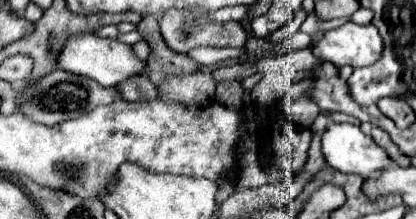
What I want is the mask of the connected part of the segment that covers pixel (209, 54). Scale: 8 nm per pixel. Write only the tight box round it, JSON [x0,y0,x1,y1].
[188,48,246,66]

